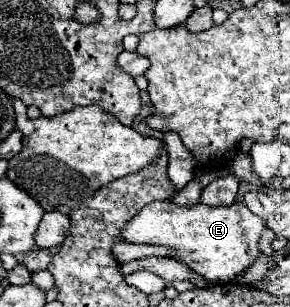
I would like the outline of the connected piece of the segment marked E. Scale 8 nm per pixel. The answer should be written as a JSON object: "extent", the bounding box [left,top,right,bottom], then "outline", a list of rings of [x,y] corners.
{"extent":[121,201,265,283],"outline":[[[155,201],[143,207],[121,231],[125,243],[161,245],[173,251],[173,259],[187,265],[211,283],[227,283],[231,277],[243,273],[261,253],[259,237],[265,221],[253,215],[245,203],[231,207],[207,207],[203,203],[179,207],[171,201]]]}

